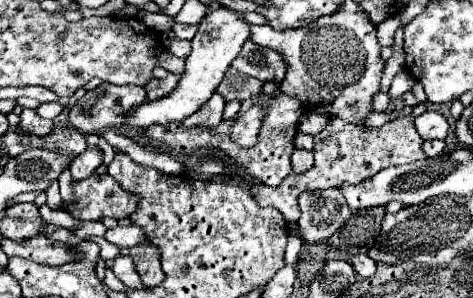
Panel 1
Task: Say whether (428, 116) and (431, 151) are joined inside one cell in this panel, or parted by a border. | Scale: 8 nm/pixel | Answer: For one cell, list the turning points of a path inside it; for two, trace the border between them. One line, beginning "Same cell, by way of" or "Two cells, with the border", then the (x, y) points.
Two cells, with the border (425, 141), (435, 139), (445, 140)

